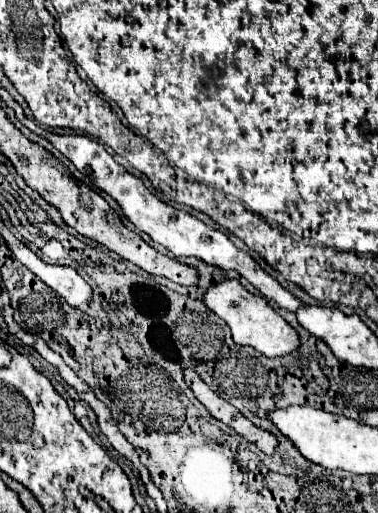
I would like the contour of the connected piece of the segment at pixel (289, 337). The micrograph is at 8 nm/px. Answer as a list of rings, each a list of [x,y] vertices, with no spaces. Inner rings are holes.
[[[224,281],[224,283],[212,285],[204,295],[204,303],[220,319],[226,321],[226,325],[232,331],[232,339],[238,345],[248,345],[270,359],[284,357],[284,355],[292,353],[294,349],[298,349],[298,345],[300,345],[298,333],[272,309],[272,305],[264,297],[258,297],[258,295],[252,295],[250,291],[246,291],[238,281]]]

